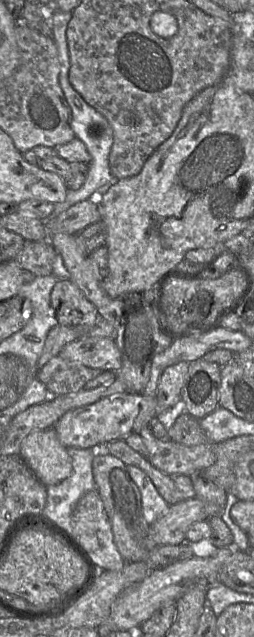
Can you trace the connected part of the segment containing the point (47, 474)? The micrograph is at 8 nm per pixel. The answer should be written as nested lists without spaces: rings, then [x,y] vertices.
[[[53,427],[29,433],[21,444],[19,455],[45,486],[58,484],[72,474],[71,457]]]

